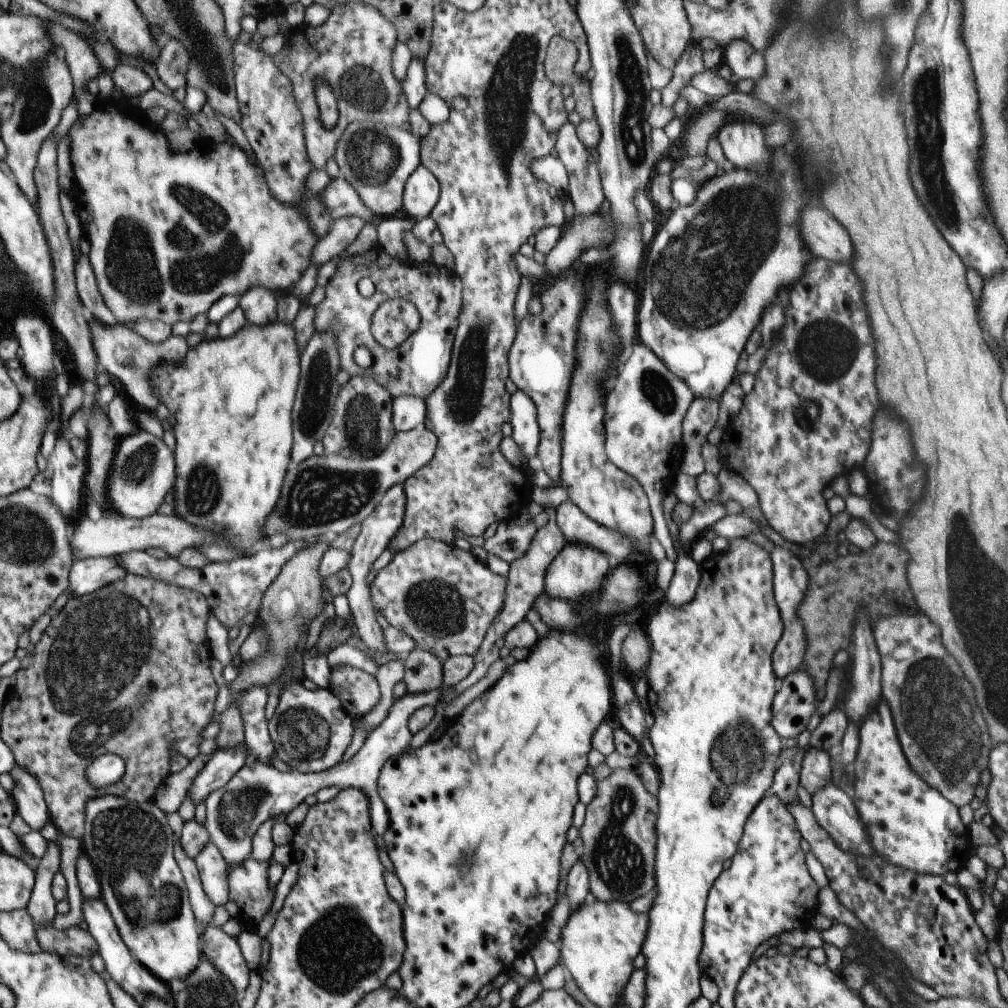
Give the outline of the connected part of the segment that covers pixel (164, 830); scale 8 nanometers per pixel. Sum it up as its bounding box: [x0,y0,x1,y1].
[81,796,200,984]

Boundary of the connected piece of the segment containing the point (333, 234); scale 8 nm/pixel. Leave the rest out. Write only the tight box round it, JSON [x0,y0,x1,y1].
[309,216,364,269]

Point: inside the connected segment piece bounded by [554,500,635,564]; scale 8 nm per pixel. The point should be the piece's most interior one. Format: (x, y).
(575, 528)

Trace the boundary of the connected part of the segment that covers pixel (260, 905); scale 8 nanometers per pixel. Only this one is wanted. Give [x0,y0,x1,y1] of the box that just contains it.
[227,857,274,931]

